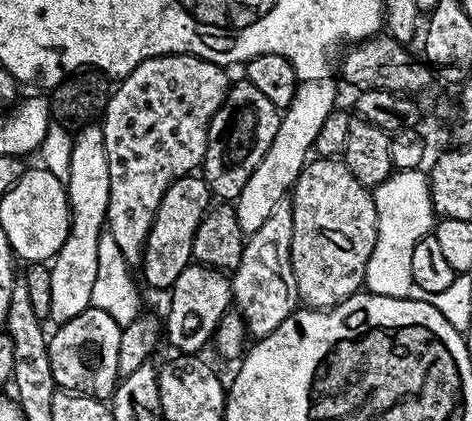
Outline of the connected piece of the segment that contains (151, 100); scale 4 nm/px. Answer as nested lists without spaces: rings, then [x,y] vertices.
[[[164,54],[140,62],[131,73],[120,79],[121,87],[118,90],[116,87],[110,93],[103,115],[107,164],[110,165],[107,233],[115,236],[115,244],[123,252],[126,266],[140,267],[141,258],[145,254],[145,241],[155,220],[159,200],[163,200],[163,192],[167,192],[176,178],[194,173],[204,163],[209,121],[223,104],[231,85],[231,78],[225,74],[228,73],[222,67],[194,54]]]

